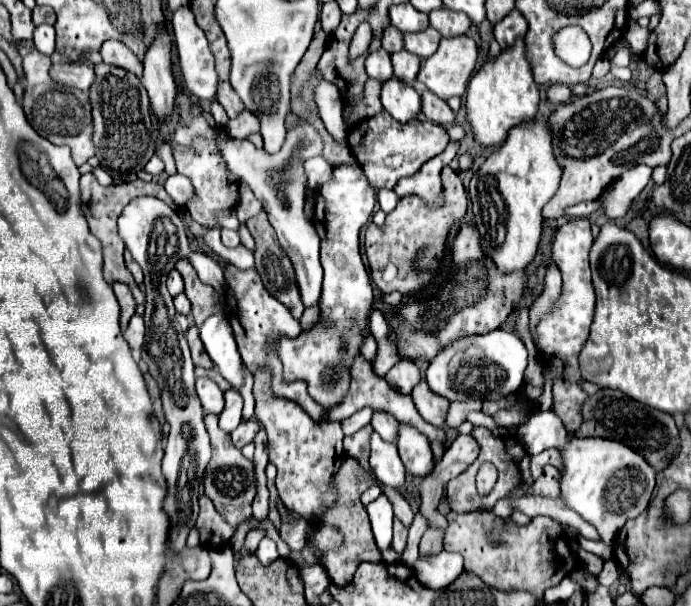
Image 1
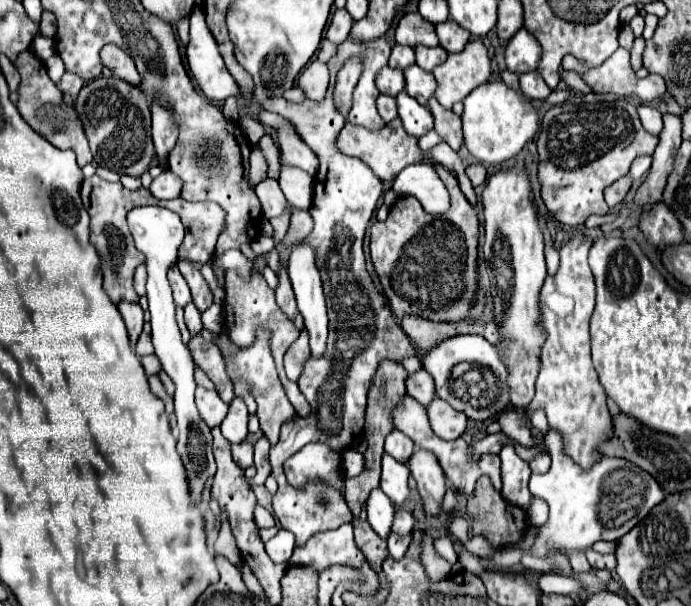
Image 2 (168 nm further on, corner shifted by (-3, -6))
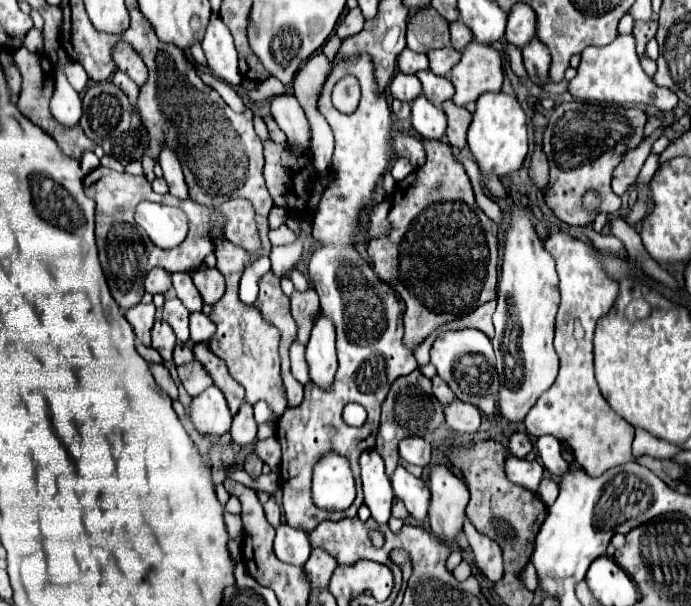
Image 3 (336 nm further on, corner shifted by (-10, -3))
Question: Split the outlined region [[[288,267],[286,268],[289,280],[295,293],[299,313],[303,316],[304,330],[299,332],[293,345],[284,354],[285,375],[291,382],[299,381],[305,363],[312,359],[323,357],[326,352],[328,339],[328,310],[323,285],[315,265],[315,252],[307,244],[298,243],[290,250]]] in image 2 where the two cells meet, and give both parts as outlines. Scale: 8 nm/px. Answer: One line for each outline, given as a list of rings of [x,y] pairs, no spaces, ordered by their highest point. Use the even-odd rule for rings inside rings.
[[[298,243],[290,250],[288,267],[289,280],[295,293],[299,313],[303,316],[304,329],[309,336],[310,357],[319,359],[326,352],[328,339],[328,310],[323,285],[315,265],[315,252],[307,244]]]
[[[306,330],[299,332],[293,345],[284,354],[285,375],[291,382],[299,381],[305,363],[310,358],[309,336]]]

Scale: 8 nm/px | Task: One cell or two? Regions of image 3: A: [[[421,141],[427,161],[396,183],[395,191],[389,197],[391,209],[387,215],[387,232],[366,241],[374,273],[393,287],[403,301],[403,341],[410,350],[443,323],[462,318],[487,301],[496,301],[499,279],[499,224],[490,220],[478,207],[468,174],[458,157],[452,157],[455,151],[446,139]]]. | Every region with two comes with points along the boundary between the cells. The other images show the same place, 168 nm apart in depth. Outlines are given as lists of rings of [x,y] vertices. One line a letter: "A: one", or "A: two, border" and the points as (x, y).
A: one

